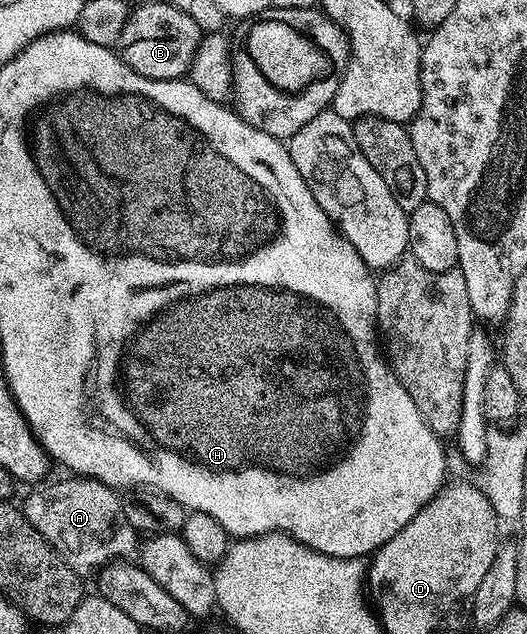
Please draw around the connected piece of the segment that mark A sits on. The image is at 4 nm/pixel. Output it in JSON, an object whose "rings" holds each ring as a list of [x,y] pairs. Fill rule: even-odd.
{"rings":[[[65,477],[51,486],[42,484],[31,489],[34,491],[20,506],[28,524],[32,524],[80,576],[93,575],[111,562],[133,559],[140,550],[140,535],[128,524],[123,499],[118,499],[119,491],[94,478]]]}

